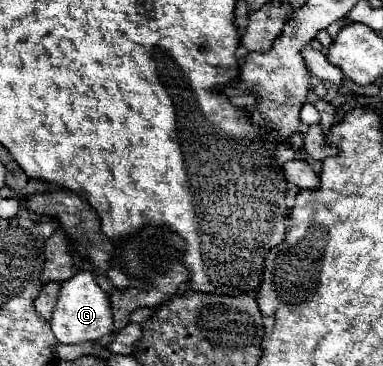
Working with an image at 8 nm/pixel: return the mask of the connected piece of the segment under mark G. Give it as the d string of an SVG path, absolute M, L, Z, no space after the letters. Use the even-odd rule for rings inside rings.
M81 270L61 284L59 298L51 318L51 330L61 344L95 342L101 336L111 334L111 328L113 328L113 314L111 314L109 298L95 282L91 270Z

